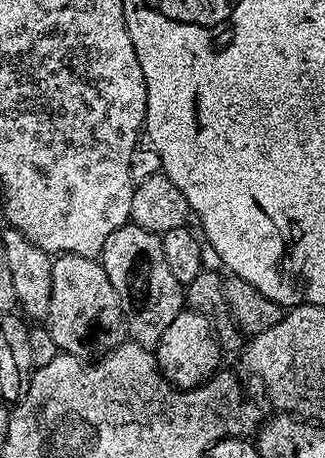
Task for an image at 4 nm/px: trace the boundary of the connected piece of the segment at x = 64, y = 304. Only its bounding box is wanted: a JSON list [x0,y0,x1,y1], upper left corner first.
[46,254,121,358]

